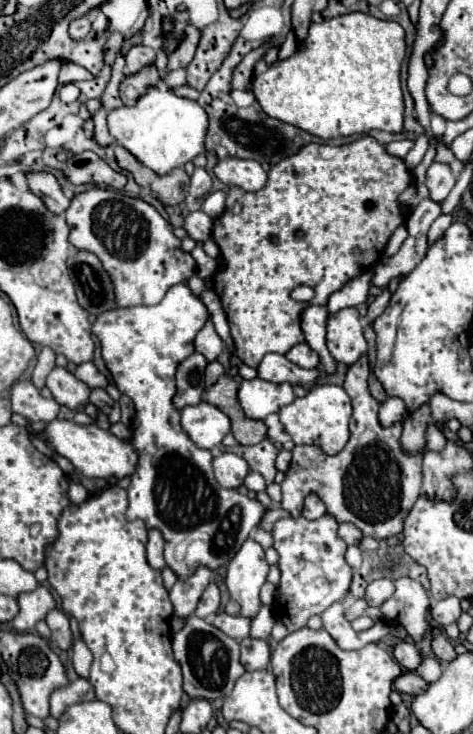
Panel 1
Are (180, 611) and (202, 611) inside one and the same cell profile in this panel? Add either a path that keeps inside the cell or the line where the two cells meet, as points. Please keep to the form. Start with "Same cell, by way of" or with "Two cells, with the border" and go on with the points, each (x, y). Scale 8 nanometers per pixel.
Two cells, with the border (194, 614), (199, 599), (203, 594), (203, 591), (207, 588), (207, 585), (214, 580)

